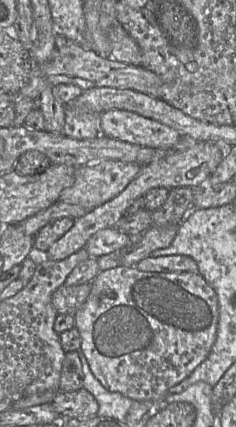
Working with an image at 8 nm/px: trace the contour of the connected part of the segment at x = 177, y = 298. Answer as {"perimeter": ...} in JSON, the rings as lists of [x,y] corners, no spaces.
{"perimeter":[[[123,265],[101,271],[91,282],[91,292],[83,306],[75,313],[75,327],[81,336],[81,351],[84,353],[90,369],[101,385],[110,392],[119,392],[136,401],[158,401],[168,390],[188,377],[210,353],[216,340],[219,320],[218,297],[214,289],[199,273],[192,272],[147,272],[135,267]]]}

